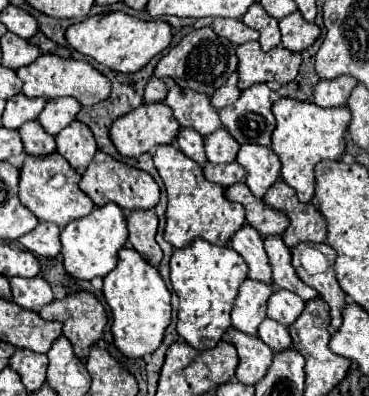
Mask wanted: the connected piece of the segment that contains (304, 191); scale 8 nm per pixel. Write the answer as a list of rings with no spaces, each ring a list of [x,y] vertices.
[[[280,98],[274,102],[272,112],[276,116],[276,130],[272,132],[272,150],[282,162],[282,180],[288,182],[300,202],[310,202],[314,198],[314,166],[320,160],[338,160],[346,148],[344,132],[352,118],[346,106],[320,108],[314,102],[302,102],[294,98]]]

